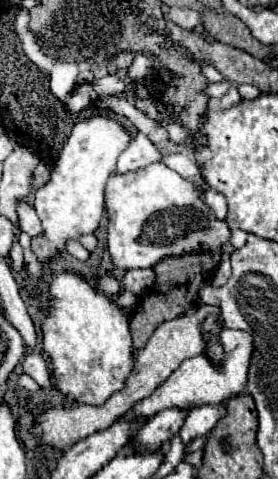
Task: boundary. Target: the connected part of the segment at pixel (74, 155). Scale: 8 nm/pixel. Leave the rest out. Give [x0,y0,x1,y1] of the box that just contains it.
[31,116,131,262]

